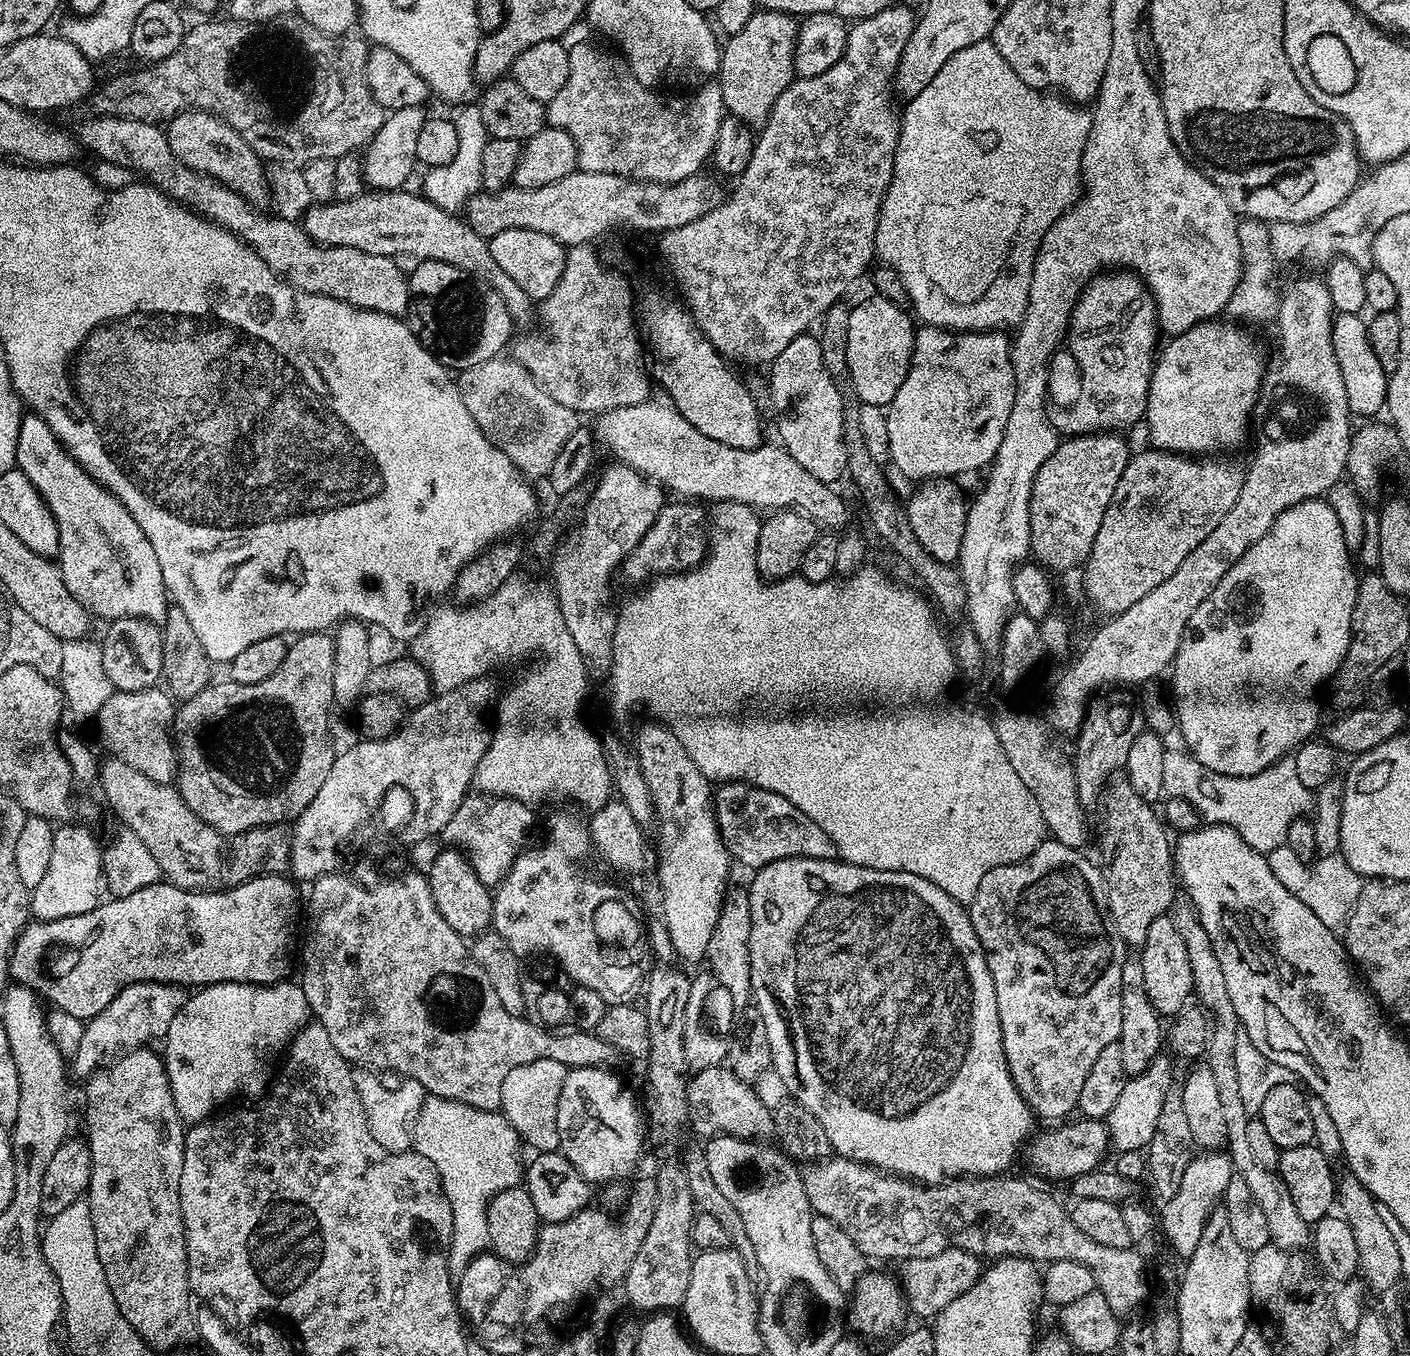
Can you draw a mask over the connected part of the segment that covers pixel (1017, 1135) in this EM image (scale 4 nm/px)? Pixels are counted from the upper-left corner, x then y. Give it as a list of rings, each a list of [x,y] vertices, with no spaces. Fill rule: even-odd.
[[[790,857],[755,869],[753,876],[756,877],[752,885],[747,885],[746,891],[752,919],[750,966],[754,1008],[756,1004],[755,1011],[762,1022],[766,1022],[772,1068],[782,1076],[789,1097],[810,1110],[822,1124],[831,1147],[847,1160],[873,1164],[885,1172],[927,1185],[962,1176],[999,1176],[1007,1173],[1016,1156],[1016,1147],[1029,1139],[1028,1131],[1032,1128],[1034,1113],[1014,1086],[1008,1069],[1002,1046],[998,1002],[994,998],[994,982],[990,978],[978,934],[974,934],[967,907],[950,898],[950,894],[934,882],[918,878],[918,874],[883,872],[877,868],[864,868],[861,864],[850,864],[840,858],[811,860]]]

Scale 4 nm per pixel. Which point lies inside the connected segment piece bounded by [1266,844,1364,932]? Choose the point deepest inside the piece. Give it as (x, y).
(1330, 888)

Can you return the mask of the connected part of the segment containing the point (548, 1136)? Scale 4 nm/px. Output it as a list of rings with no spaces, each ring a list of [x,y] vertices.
[[[542,1058],[538,1062],[530,1062],[526,1066],[518,1066],[506,1074],[506,1082],[502,1082],[502,1102],[499,1111],[510,1122],[510,1126],[525,1145],[528,1144],[537,1153],[555,1152],[560,1146],[558,1134],[558,1094],[562,1094],[562,1082],[568,1069],[562,1062],[554,1062],[554,1058]]]

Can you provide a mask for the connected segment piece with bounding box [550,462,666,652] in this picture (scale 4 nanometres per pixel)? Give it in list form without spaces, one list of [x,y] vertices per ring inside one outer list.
[[[612,462],[597,478],[588,501],[583,501],[578,523],[571,529],[572,537],[556,549],[550,561],[551,583],[570,634],[588,652],[604,652],[609,638],[614,638],[618,616],[608,609],[612,575],[642,542],[665,503],[665,489],[656,481],[640,475],[628,464]]]

